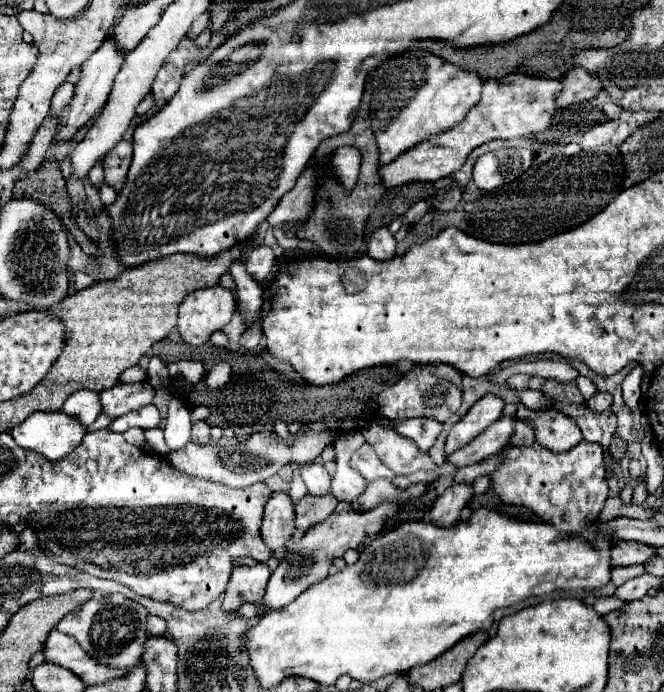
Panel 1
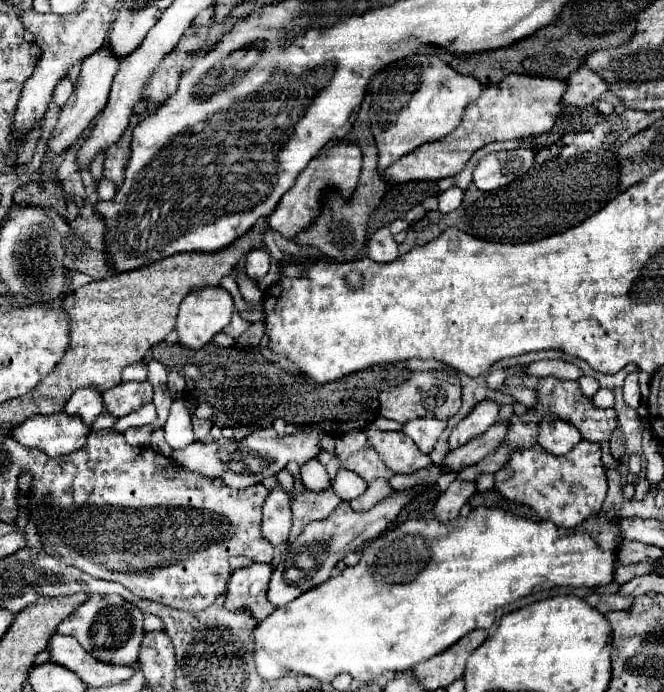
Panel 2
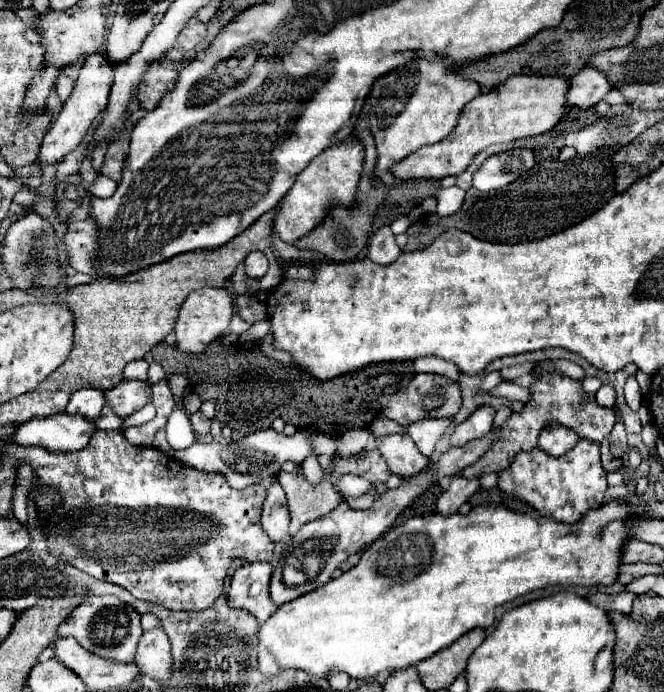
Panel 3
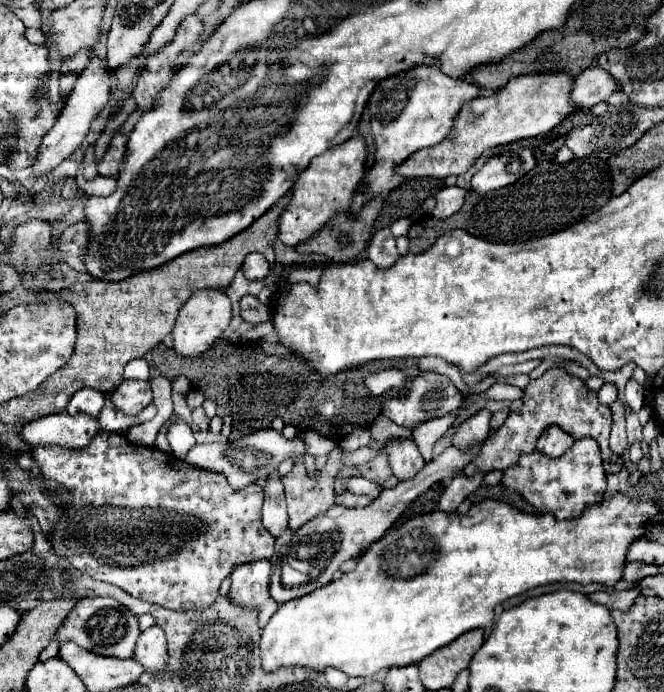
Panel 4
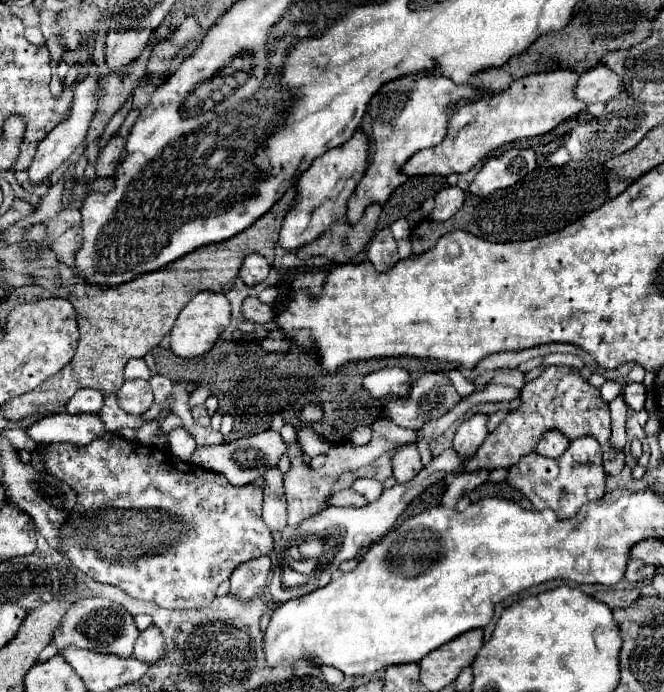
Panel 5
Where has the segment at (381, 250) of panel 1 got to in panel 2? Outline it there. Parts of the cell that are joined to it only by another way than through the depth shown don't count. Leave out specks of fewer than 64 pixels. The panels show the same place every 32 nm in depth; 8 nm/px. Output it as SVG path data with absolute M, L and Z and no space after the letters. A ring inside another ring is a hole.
M386 226L370 236L368 254L374 262L392 262L398 258L398 244Z

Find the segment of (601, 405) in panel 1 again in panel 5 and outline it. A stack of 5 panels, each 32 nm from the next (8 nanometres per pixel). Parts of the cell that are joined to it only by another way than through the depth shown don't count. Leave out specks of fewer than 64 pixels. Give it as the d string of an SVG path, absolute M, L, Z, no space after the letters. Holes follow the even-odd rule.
M604 382L604 386L600 388L600 396L602 396L602 402L610 404L618 394L620 394L620 384L618 382Z

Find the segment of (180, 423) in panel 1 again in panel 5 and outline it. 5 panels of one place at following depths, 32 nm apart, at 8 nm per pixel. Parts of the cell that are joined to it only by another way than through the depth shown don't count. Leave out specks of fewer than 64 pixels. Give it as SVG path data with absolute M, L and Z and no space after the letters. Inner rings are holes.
M186 426L172 428L168 434L168 444L170 444L170 452L180 460L188 460L188 454L192 454L192 450L196 448L196 442Z

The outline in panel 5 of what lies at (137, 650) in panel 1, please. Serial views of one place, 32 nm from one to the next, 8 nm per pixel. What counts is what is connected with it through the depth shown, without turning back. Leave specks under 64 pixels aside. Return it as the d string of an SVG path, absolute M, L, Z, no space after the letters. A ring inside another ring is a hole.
M82 598L76 600L72 608L64 614L52 642L58 646L58 650L74 644L78 648L86 648L98 654L116 654L120 658L130 658L138 634L140 630L136 628L134 616L128 614L118 602L106 598Z

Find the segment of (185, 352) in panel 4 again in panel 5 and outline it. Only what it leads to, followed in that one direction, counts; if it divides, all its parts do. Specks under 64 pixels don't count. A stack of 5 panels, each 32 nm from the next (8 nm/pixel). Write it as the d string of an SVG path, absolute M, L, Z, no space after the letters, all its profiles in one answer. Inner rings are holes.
M198 292L190 302L188 306L180 312L172 332L170 332L170 338L172 338L172 352L182 356L182 358L194 358L194 356L200 356L204 352L208 352L214 342L220 338L220 334L228 328L230 324L230 302L224 294L220 292Z

